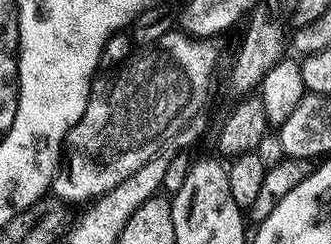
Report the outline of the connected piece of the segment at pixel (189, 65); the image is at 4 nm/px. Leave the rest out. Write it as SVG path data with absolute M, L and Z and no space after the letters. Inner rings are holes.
M165 33L162 38L156 39L154 46L157 47L150 54L145 54L142 58L134 57L120 71L121 76L114 80L106 98L90 97L86 101L85 111L72 123L69 135L65 137L63 161L57 167L57 175L53 178L51 187L54 195L57 193L65 202L100 198L102 194L127 180L127 176L139 172L139 168L143 168L143 164L147 164L147 160L151 160L151 156L155 156L159 148L167 144L167 140L171 140L178 130L200 115L197 113L204 108L205 101L209 98L209 85L217 70L217 42L190 34ZM161 66L174 66L185 79L181 82L180 76L173 70L165 74Z

